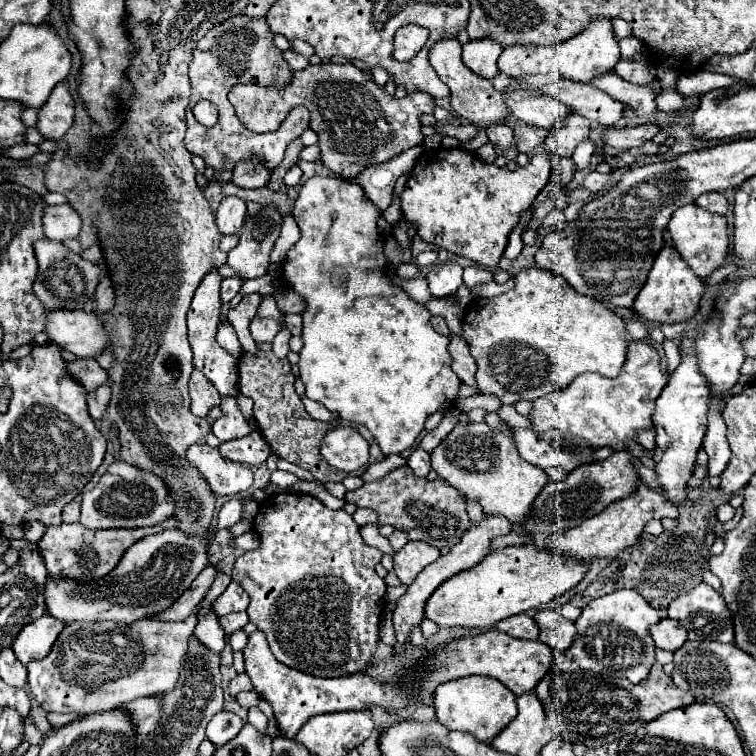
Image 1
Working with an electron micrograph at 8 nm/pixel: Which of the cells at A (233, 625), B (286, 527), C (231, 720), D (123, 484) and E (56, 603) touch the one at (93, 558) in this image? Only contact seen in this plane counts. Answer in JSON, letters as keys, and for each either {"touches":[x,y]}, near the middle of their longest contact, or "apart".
{"A":"apart","B":"apart","C":"apart","D":{"touches":[122,528]},"E":{"touches":[116,564]}}

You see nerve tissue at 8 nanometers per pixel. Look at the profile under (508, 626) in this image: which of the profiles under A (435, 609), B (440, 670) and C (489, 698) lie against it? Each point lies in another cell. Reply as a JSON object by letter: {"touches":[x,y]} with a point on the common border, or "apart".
{"A":{"touches":[512,616]},"B":{"touches":[514,636]},"C":"apart"}

